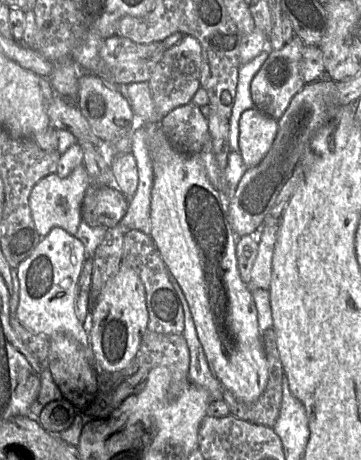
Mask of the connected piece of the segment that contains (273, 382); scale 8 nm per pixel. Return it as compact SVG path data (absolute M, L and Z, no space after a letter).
M265 329L261 335L263 351L267 363L267 384L254 402L244 402L232 392L223 389L223 399L230 414L245 421L273 427L278 418L282 400L283 367L277 348L274 329Z

